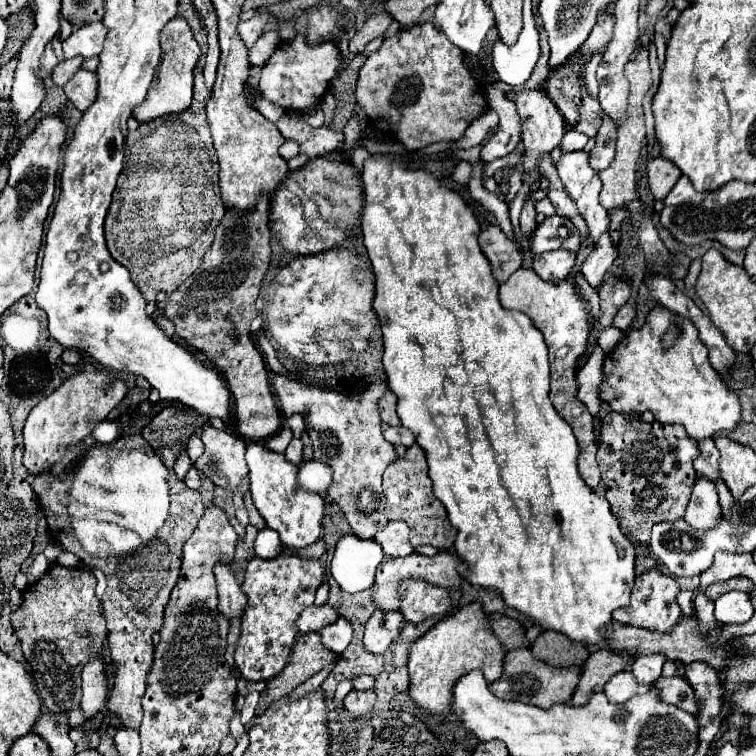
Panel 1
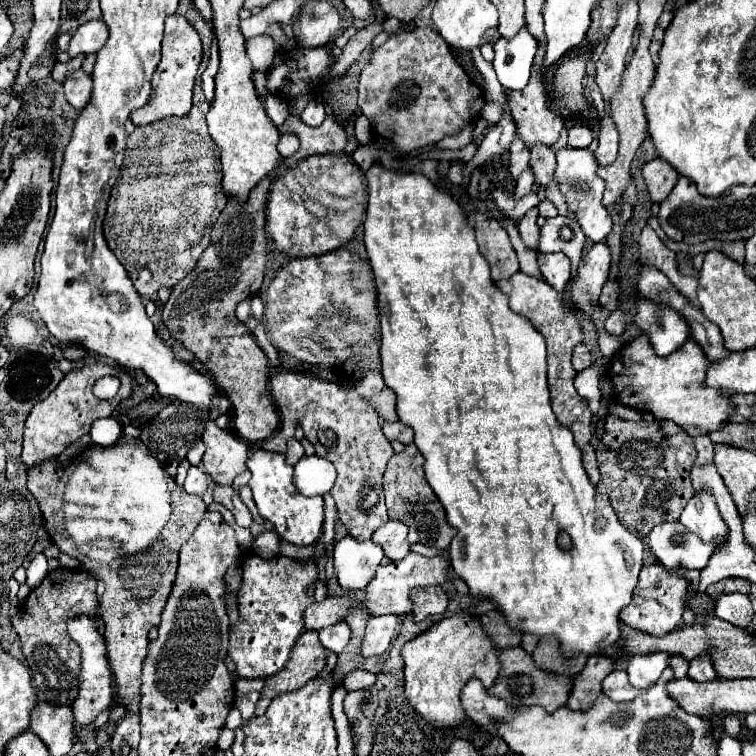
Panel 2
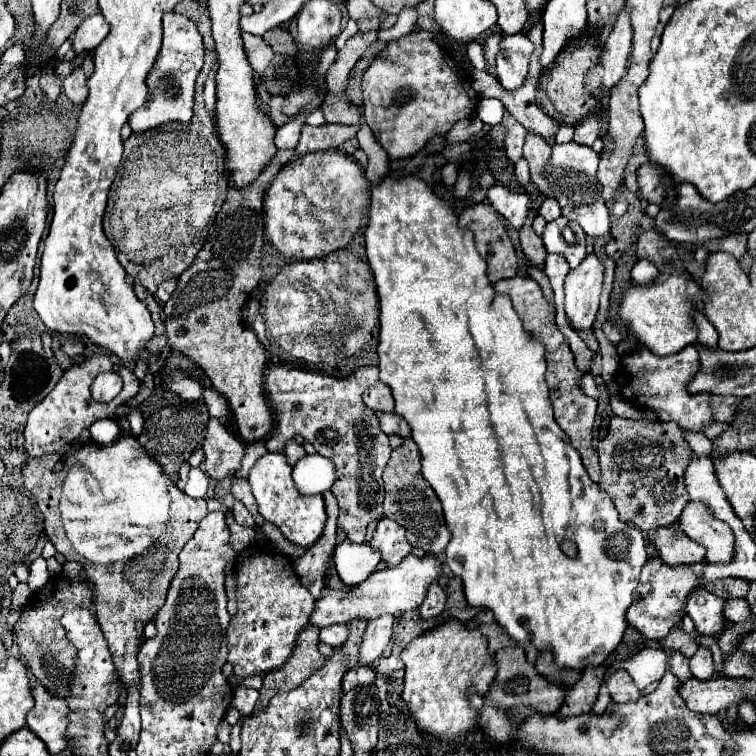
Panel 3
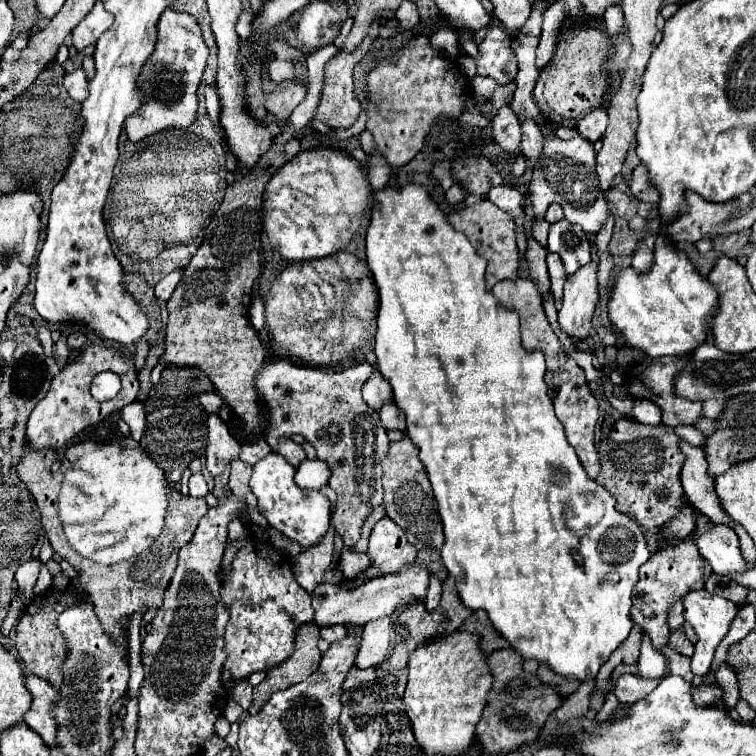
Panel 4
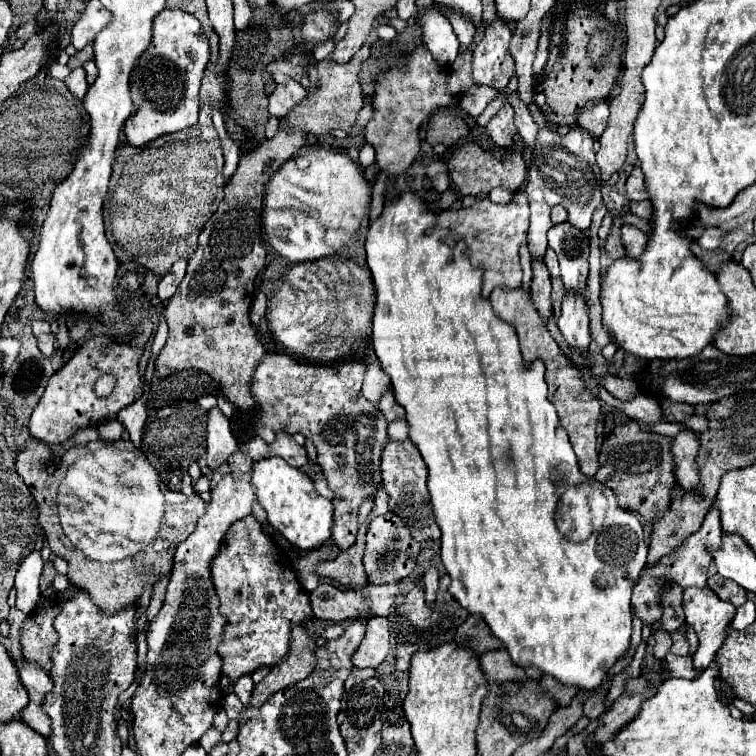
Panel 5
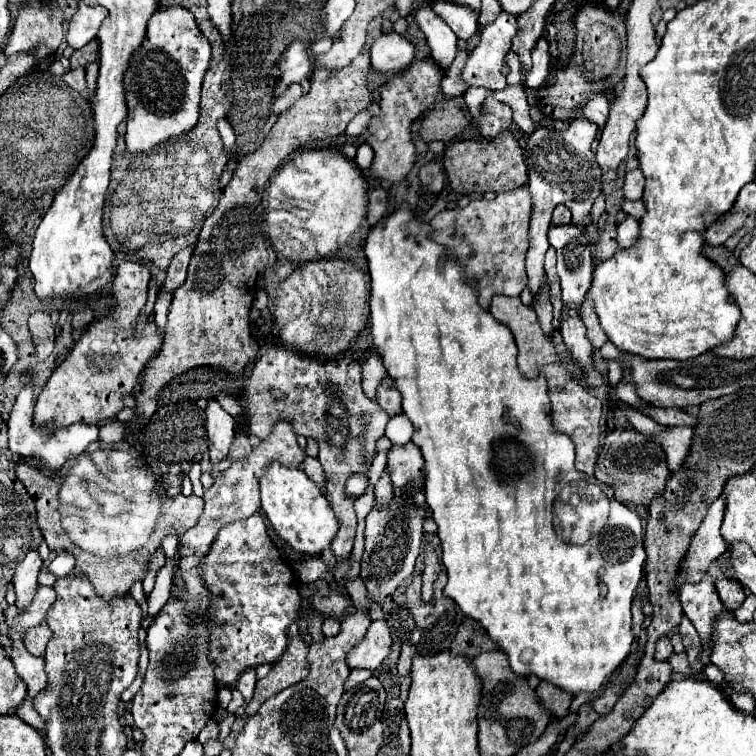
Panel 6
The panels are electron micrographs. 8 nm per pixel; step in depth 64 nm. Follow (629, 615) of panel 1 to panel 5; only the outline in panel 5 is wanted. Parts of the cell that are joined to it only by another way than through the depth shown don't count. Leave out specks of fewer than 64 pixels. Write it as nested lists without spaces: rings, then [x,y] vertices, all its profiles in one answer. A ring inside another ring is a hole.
[[[714,506],[708,514],[706,514],[706,520],[702,522],[702,528],[692,534],[680,548],[672,550],[668,556],[660,558],[654,566],[646,566],[640,580],[636,582],[636,588],[632,592],[632,610],[634,610],[634,616],[638,616],[644,624],[648,624],[652,628],[652,634],[654,634],[654,656],[656,658],[664,658],[672,646],[672,640],[670,640],[670,634],[666,630],[656,630],[654,624],[660,622],[660,616],[662,616],[662,592],[668,588],[668,584],[676,584],[680,586],[682,590],[690,588],[690,586],[698,586],[698,588],[704,588],[706,586],[706,572],[708,572],[708,566],[712,562],[712,556],[708,552],[708,548],[716,548],[720,544],[720,510]]]

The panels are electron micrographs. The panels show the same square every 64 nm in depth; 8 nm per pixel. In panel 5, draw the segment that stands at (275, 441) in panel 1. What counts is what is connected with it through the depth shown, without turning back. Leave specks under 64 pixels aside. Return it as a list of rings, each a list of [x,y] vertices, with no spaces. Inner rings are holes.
[[[266,354],[258,364],[252,378],[252,396],[256,400],[256,434],[272,444],[278,430],[288,434],[304,434],[310,438],[318,450],[318,464],[322,466],[324,478],[328,480],[330,490],[336,494],[334,502],[334,524],[332,538],[340,550],[348,550],[356,542],[358,530],[358,508],[366,498],[376,498],[374,472],[380,464],[380,454],[388,442],[388,422],[378,412],[378,406],[370,404],[362,392],[362,380],[366,372],[364,362],[338,362],[338,364],[314,364],[298,362],[288,354]]]

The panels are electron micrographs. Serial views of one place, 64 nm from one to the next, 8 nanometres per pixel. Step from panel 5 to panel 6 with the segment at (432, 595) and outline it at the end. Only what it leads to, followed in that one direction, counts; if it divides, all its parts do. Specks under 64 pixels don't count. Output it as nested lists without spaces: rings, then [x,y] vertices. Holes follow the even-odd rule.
[[[428,544],[426,546],[426,568],[424,568],[424,574],[422,574],[422,600],[424,602],[432,600],[432,584],[438,578],[438,574],[440,574],[438,556],[436,556],[434,548]]]

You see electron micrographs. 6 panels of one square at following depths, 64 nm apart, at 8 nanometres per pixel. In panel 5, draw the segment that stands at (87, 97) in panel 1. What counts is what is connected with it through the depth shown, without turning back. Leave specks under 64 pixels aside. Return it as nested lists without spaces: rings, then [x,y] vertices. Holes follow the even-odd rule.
[[[76,68],[76,70],[72,70],[72,72],[64,78],[64,84],[66,84],[68,90],[72,92],[72,96],[76,96],[76,98],[82,100],[82,98],[86,96],[86,90],[88,90],[84,68]]]

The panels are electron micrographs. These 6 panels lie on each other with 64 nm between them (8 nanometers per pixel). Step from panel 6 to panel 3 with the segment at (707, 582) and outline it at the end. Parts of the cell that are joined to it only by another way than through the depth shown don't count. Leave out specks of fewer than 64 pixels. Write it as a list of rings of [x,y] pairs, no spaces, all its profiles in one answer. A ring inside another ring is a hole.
[[[704,588],[694,590],[686,602],[686,614],[694,620],[696,630],[700,634],[710,634],[710,636],[726,628],[722,608],[724,608],[724,600],[710,594]],[[700,646],[698,652],[690,658],[690,672],[698,680],[708,680],[708,678],[712,678],[716,674],[714,662],[712,662],[712,654],[710,654],[708,648]]]

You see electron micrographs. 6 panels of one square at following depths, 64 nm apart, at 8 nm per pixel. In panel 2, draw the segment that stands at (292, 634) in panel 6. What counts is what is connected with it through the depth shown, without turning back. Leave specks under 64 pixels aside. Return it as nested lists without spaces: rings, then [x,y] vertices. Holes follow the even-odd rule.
[[[304,632],[294,644],[286,668],[264,680],[266,684],[260,692],[260,698],[264,698],[264,702],[270,702],[278,694],[298,690],[308,680],[316,678],[324,666],[326,650],[318,640],[318,632]]]

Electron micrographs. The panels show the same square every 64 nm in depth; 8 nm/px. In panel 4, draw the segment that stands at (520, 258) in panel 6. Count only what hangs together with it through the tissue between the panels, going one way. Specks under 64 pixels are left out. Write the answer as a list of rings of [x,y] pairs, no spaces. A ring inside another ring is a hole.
[[[482,200],[478,204],[472,204],[460,212],[454,212],[448,216],[454,230],[464,232],[476,252],[488,260],[486,268],[486,286],[492,290],[492,286],[500,280],[516,280],[518,278],[518,248],[516,248],[516,226],[508,212],[494,206],[490,200]]]

